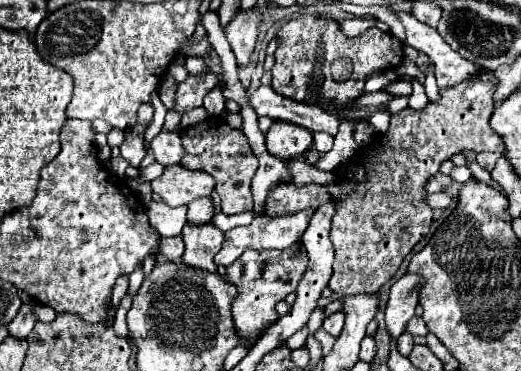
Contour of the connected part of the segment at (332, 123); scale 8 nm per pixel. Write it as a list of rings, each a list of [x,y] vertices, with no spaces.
[[[268,85],[258,87],[252,95],[248,95],[248,99],[258,115],[266,115],[270,119],[280,119],[280,121],[290,121],[294,125],[306,127],[308,131],[326,131],[330,135],[338,133],[340,121],[332,113],[328,113],[326,109],[314,103],[304,103],[304,101],[282,97]]]

